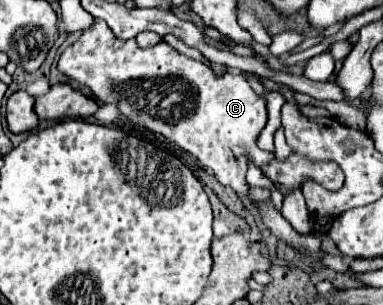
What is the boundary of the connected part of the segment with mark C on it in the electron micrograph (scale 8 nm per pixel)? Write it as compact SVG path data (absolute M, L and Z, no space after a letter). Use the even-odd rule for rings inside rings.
M97 19L61 53L57 67L69 79L87 85L97 101L115 103L133 125L163 135L183 151L191 153L203 167L211 169L221 185L231 187L239 199L249 201L257 209L261 223L277 237L277 241L295 249L295 253L303 257L311 275L325 269L325 253L321 249L321 237L325 231L299 235L277 211L273 199L253 201L249 197L249 183L245 181L249 165L261 169L273 159L273 155L257 147L257 135L267 123L267 109L265 101L255 95L245 77L235 73L217 75L211 67L181 55L167 43L141 49L135 39L121 41L113 31L109 31L109 25L103 19ZM173 107L181 107L181 117L157 117L163 109Z

